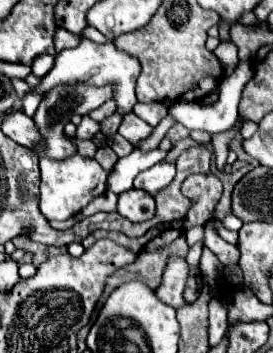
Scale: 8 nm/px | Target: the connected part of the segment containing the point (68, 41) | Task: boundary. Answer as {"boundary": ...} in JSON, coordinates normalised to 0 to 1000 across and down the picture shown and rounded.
{"boundary":[[[212,79],[205,102],[198,102],[198,130],[205,130],[205,147],[234,142],[234,136],[271,136],[293,125],[293,102],[286,96],[256,96],[242,91],[242,79]]]}

